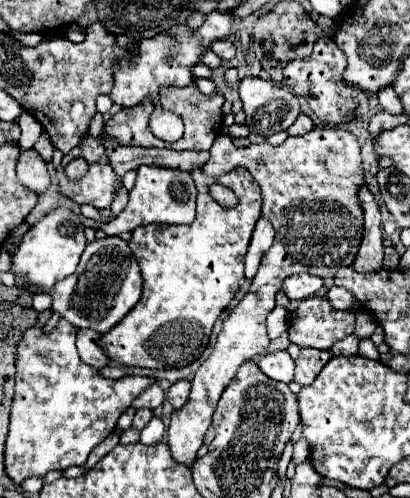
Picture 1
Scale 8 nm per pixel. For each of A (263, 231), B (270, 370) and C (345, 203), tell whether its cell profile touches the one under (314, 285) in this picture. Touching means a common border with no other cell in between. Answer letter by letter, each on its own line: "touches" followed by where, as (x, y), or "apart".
A: apart
B: apart
C: touches (306, 272)

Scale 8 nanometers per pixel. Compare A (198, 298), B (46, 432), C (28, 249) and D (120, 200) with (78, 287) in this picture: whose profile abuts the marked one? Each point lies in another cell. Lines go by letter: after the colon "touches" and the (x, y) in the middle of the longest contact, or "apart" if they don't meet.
A: touches (142, 287)
B: touches (70, 323)
C: touches (58, 279)
D: apart

